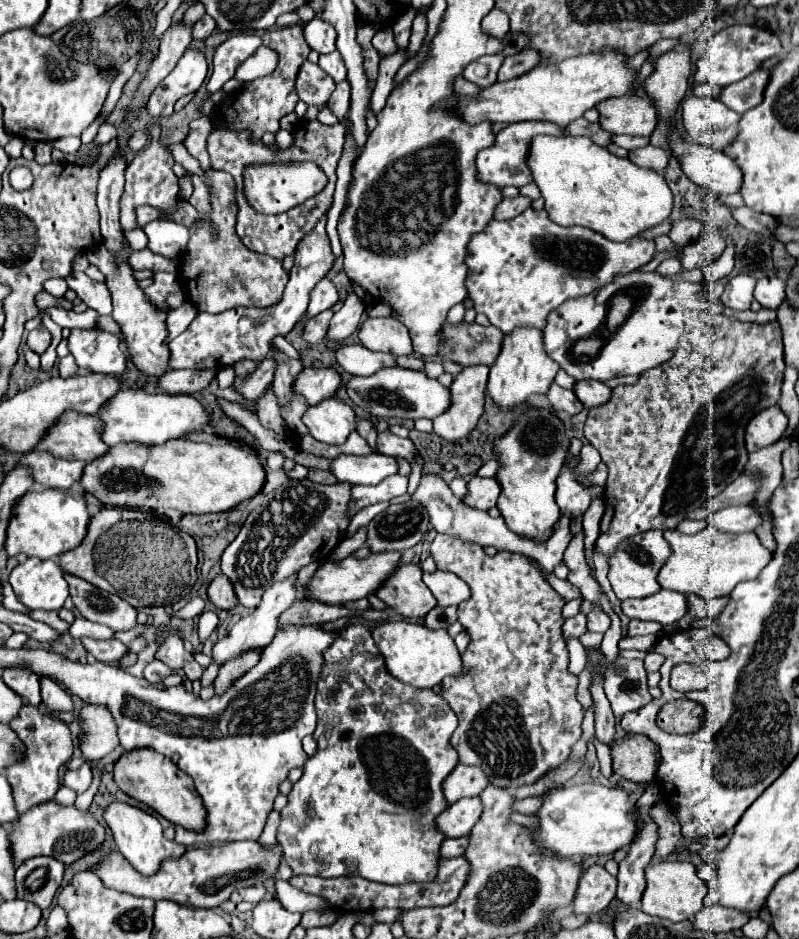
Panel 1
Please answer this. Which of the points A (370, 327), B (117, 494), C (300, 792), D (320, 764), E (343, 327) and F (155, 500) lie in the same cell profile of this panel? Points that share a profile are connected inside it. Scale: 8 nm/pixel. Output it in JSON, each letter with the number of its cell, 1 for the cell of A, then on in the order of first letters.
{"A":1,"B":2,"C":3,"D":3,"E":4,"F":2}

